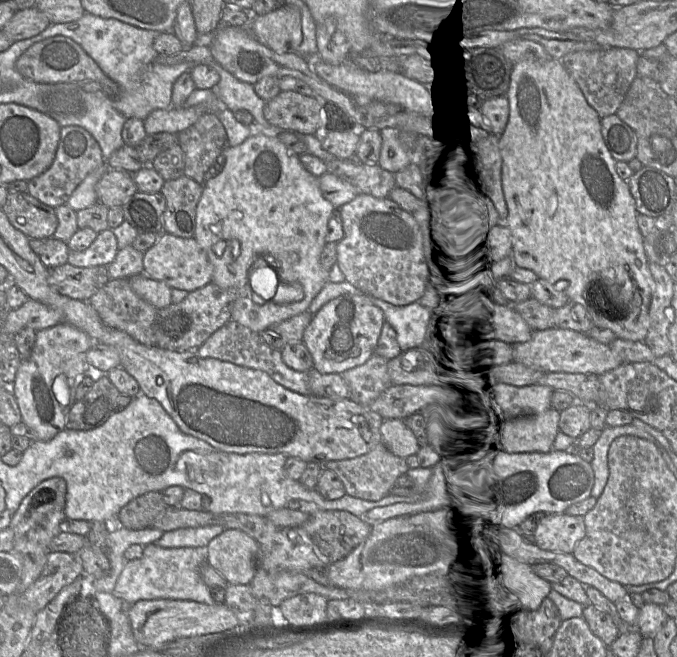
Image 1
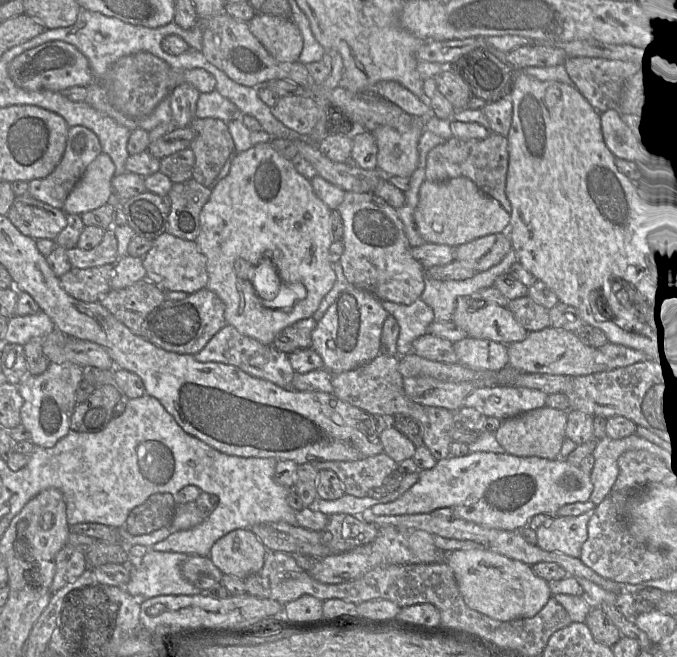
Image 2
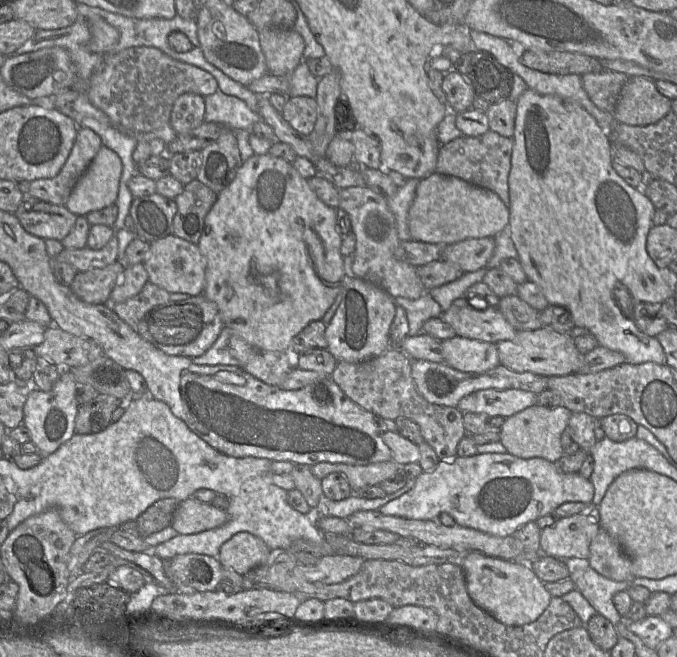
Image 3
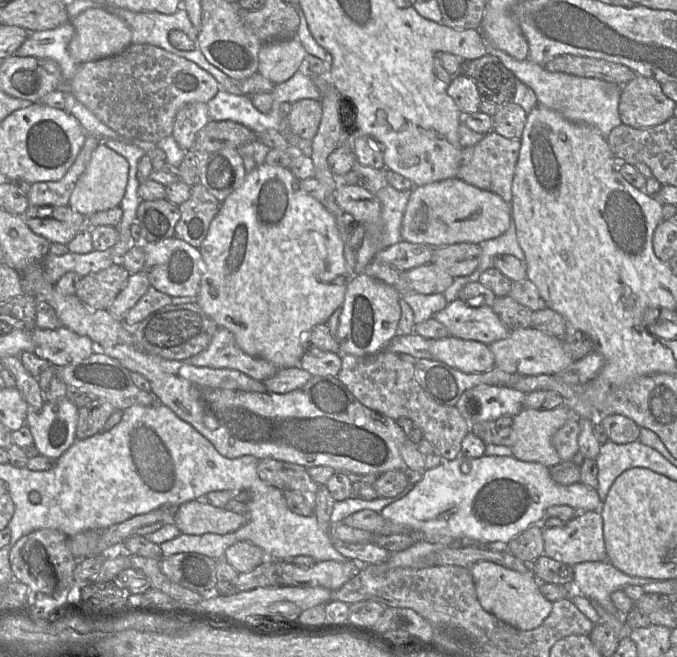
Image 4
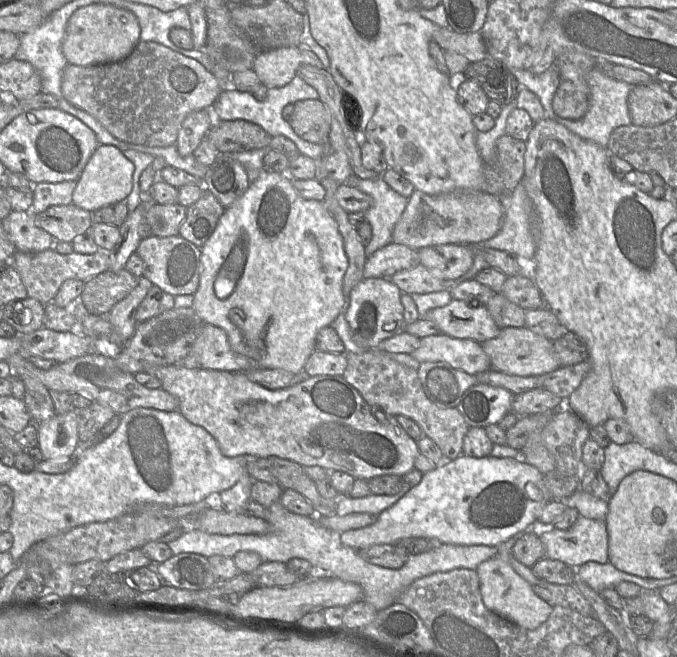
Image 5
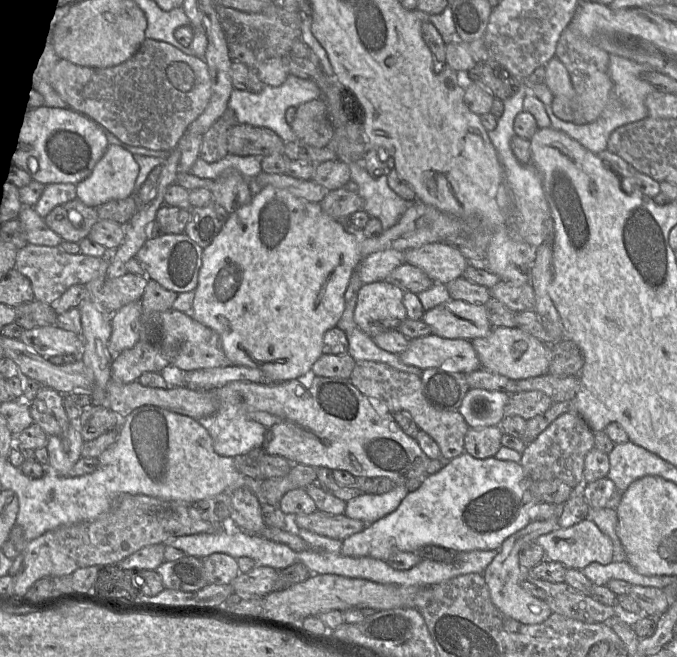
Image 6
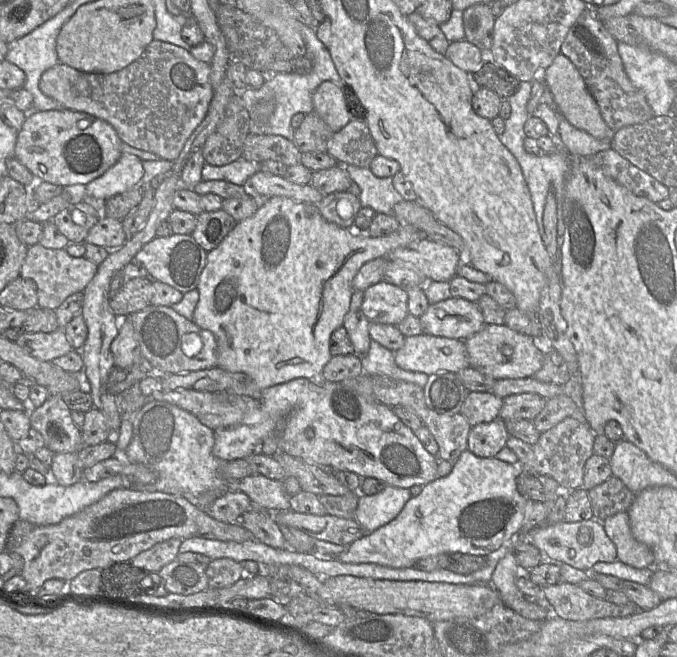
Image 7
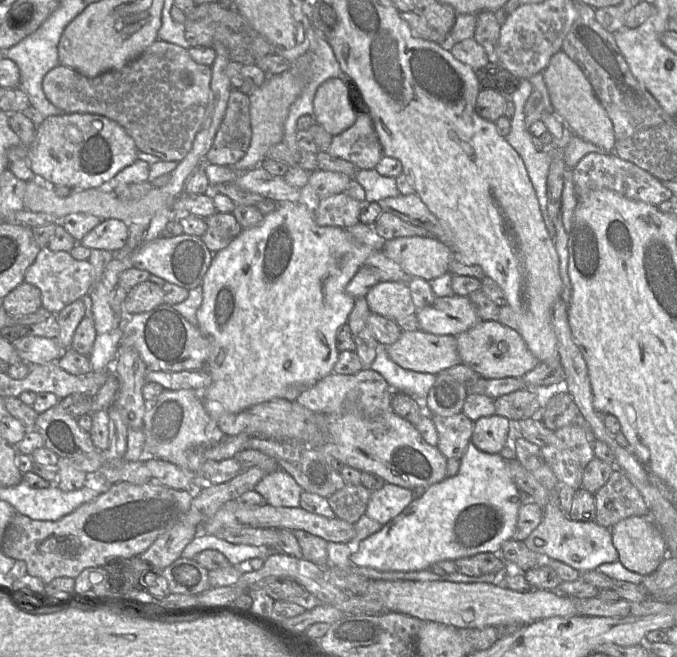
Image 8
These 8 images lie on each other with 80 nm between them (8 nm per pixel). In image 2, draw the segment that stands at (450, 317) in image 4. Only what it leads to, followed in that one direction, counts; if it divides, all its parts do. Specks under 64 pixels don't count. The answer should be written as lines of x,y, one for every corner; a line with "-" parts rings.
476,293
457,298
452,321
471,338
505,345
520,342
529,333
507,307
487,303

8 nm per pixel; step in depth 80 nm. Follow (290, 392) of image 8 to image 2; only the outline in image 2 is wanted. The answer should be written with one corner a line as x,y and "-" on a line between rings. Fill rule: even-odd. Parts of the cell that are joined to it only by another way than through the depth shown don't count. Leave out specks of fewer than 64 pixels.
259,143
253,145
250,149
237,153
233,159
230,167
230,171
227,176
221,179
215,184
211,189
211,195
209,200
203,206
200,216
199,216
199,233
195,240
199,250
206,257
206,269
208,272
208,283
205,288
214,292
224,303
224,318
227,325
235,327
241,334
248,337
254,338
263,344
272,345
275,336
283,330
285,327
292,325
293,323
313,317
313,314
318,309
322,299
327,295
327,293
332,289
336,283
336,274
333,269
333,264
329,259
329,248
334,242
331,234
331,210
313,191
312,185
309,181
302,176
293,166
290,160
287,160
279,153
277,153
271,143
-
466,177
441,182
424,180
414,212
414,221
425,243
453,248
489,234
508,231
510,218
510,213
498,200
485,194
-
262,262
270,262
278,272
280,277
280,287
282,299
280,302
285,303
285,308
273,308
265,305
260,297
257,295
253,285
247,277
248,272
251,273
253,267

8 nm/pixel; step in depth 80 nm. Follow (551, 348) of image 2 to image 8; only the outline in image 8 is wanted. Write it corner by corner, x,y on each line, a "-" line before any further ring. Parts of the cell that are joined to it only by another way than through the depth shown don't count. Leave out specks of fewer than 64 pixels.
479,321
473,328
455,337
461,363
484,379
523,377
540,362
530,351
519,332
498,321

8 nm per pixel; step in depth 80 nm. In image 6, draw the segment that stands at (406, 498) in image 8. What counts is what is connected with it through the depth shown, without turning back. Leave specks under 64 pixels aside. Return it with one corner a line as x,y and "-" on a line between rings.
397,485
391,491
381,494
360,494
346,502
344,515
348,518
361,520
366,525
394,512
409,492
404,485

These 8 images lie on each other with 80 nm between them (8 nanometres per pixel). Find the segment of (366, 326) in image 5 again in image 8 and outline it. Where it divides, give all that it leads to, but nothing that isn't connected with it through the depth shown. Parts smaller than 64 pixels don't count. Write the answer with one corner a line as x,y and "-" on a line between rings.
380,281
364,297
371,313
398,320
416,312
407,282

